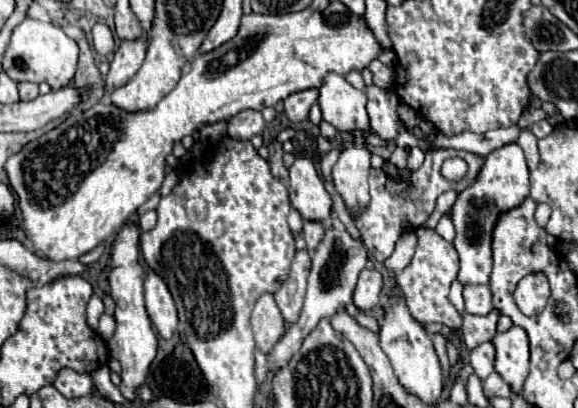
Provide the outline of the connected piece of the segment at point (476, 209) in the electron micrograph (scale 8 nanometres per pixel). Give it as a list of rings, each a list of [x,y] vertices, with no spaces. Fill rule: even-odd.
[[[517,143],[503,145],[491,155],[487,155],[487,163],[483,165],[479,177],[471,187],[467,187],[455,201],[451,213],[453,213],[453,225],[455,225],[455,249],[461,259],[461,269],[457,275],[457,281],[461,285],[471,283],[489,283],[491,273],[491,229],[501,211],[517,207],[525,197],[529,195],[529,169],[525,163],[523,149]]]

